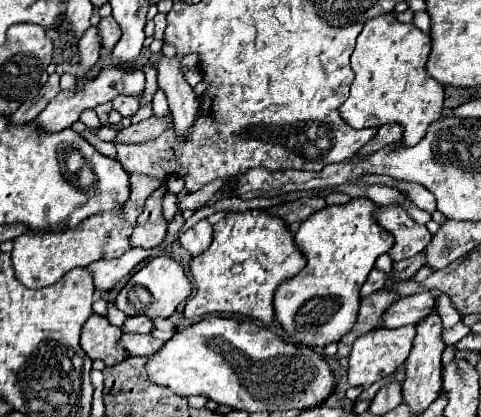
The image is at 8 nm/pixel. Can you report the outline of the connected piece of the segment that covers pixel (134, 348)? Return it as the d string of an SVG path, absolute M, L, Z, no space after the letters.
M123 333L121 347L125 347L129 351L129 355L153 355L157 353L157 349L161 349L163 341L155 339L153 335L135 335L135 333Z

